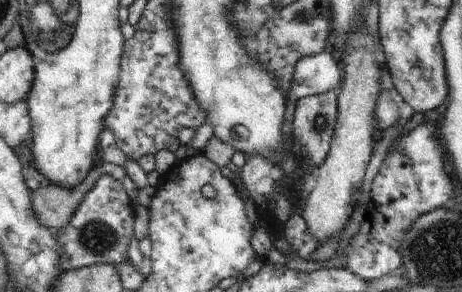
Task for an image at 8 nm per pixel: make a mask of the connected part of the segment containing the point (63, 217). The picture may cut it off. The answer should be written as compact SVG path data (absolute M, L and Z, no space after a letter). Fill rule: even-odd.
M99 166L92 167L85 180L71 190L53 184L41 185L31 192L31 206L37 214L39 222L47 228L65 228L75 212L75 208L83 202L84 196L95 186L99 175Z

